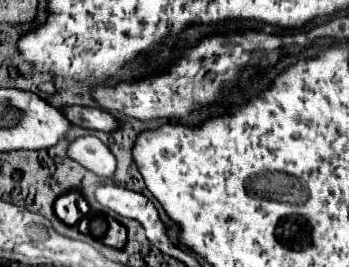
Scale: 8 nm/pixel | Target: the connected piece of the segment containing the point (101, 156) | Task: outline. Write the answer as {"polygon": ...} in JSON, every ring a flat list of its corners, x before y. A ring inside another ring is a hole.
{"polygon":[[81,136,69,142,67,156,97,176,111,176,115,172,115,156,95,136]]}

